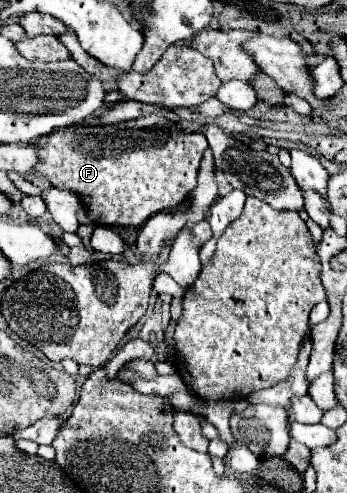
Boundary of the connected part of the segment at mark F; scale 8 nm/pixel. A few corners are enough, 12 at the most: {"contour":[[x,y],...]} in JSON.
{"contour":[[151,114],[37,140],[95,224],[139,228],[197,184],[207,138]]}

